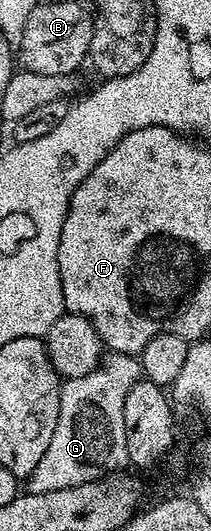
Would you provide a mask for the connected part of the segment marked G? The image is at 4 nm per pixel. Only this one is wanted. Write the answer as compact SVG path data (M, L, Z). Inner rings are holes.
M110 353L105 358L104 367L61 382L56 431L52 431L52 443L48 443L44 459L36 463L36 471L32 471L28 479L29 492L60 491L64 487L97 481L127 468L130 456L126 450L124 399L141 377L142 362L137 356Z

